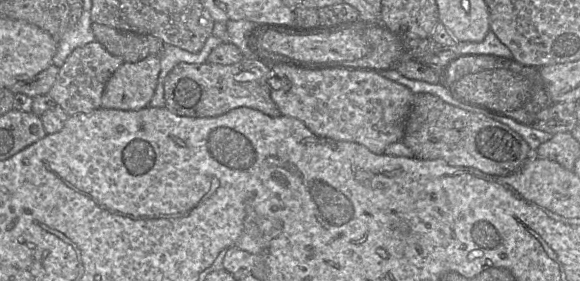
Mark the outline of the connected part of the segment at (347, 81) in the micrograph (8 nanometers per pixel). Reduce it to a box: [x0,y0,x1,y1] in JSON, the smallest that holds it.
[271,63,415,154]

